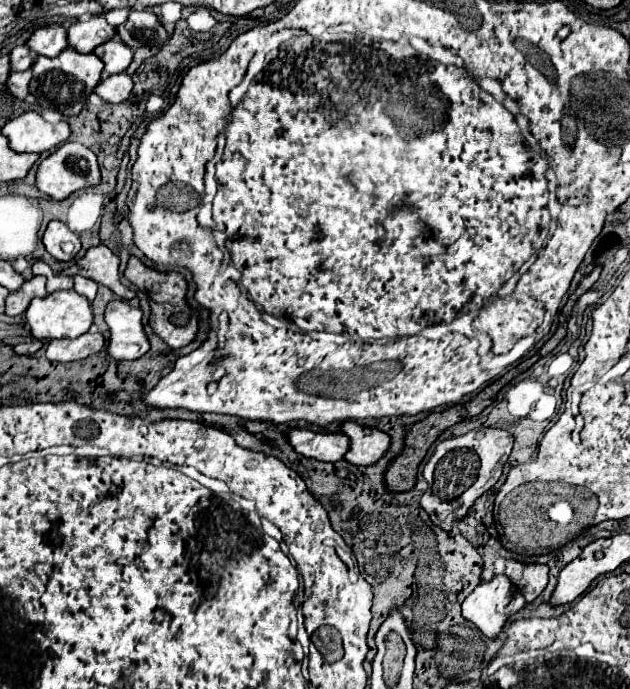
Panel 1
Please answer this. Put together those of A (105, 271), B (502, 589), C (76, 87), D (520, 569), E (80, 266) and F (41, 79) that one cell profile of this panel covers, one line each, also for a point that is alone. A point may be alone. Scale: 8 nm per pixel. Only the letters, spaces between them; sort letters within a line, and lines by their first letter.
A E
B
C F
D

